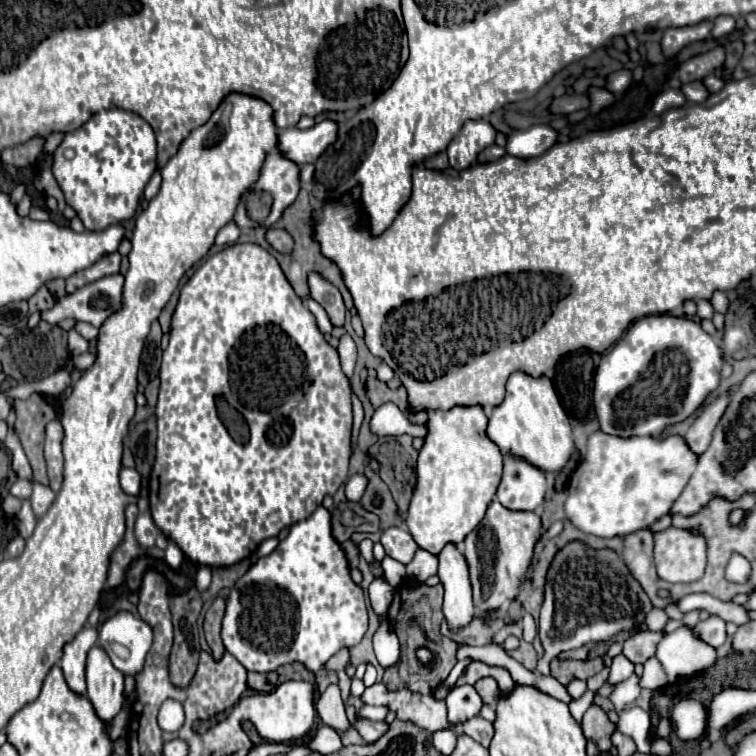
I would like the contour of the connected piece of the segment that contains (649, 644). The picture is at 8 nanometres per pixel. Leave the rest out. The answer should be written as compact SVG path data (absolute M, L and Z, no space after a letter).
M638 631L630 639L624 641L624 655L634 663L644 663L648 657L656 653L658 641L664 637L664 633L652 633L652 631Z

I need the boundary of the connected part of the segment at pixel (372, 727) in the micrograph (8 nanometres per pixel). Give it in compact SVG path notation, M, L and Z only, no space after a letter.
M356 717L352 723L352 729L356 729L366 743L378 741L378 737L382 737L382 733L386 733L388 727L390 725L386 721L370 721L364 717Z

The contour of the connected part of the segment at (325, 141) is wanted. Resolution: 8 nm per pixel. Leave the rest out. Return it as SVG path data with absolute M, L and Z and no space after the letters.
M324 119L306 131L300 131L296 127L280 131L278 145L288 159L304 165L314 163L322 155L322 149L334 143L334 137L338 137L338 123Z

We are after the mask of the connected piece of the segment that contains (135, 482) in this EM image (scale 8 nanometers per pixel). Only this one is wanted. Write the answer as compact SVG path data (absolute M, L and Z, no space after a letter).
M122 469L120 471L120 485L126 495L138 495L140 491L140 473L136 469Z

